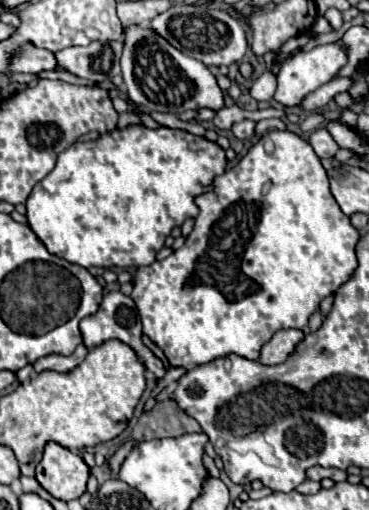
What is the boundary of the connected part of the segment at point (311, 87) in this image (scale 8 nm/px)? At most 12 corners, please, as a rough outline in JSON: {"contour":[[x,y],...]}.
{"contour":[[341,44],[299,52],[277,74],[275,100],[299,106],[347,64]]}

